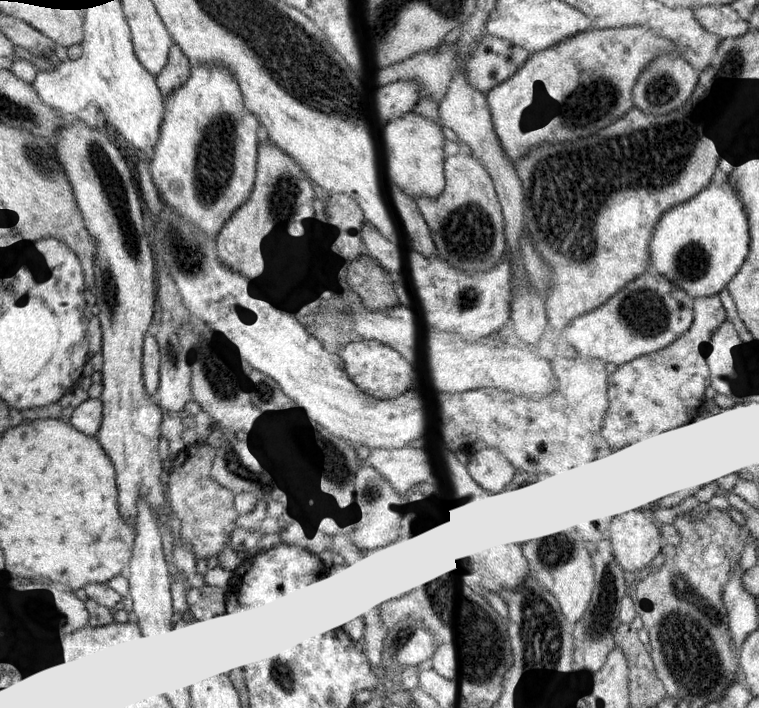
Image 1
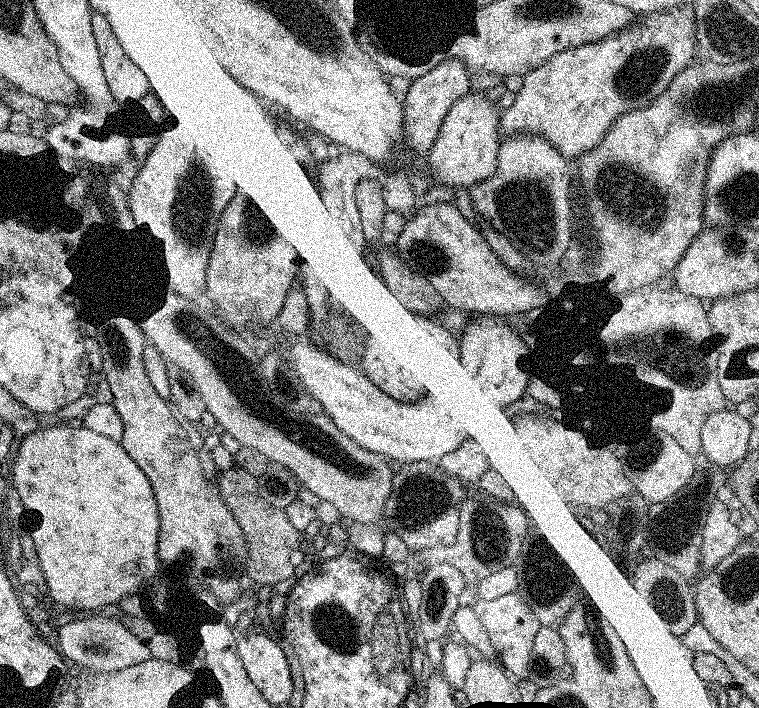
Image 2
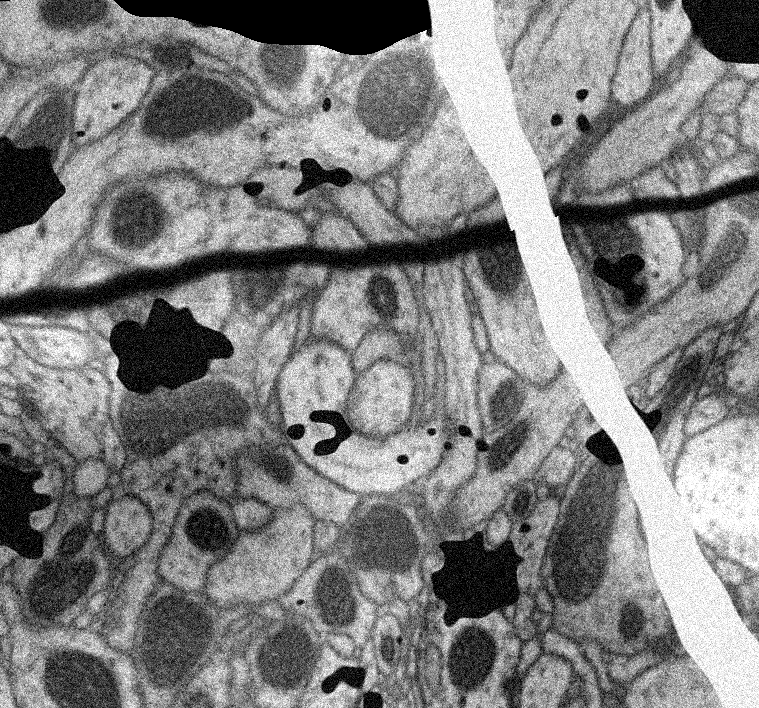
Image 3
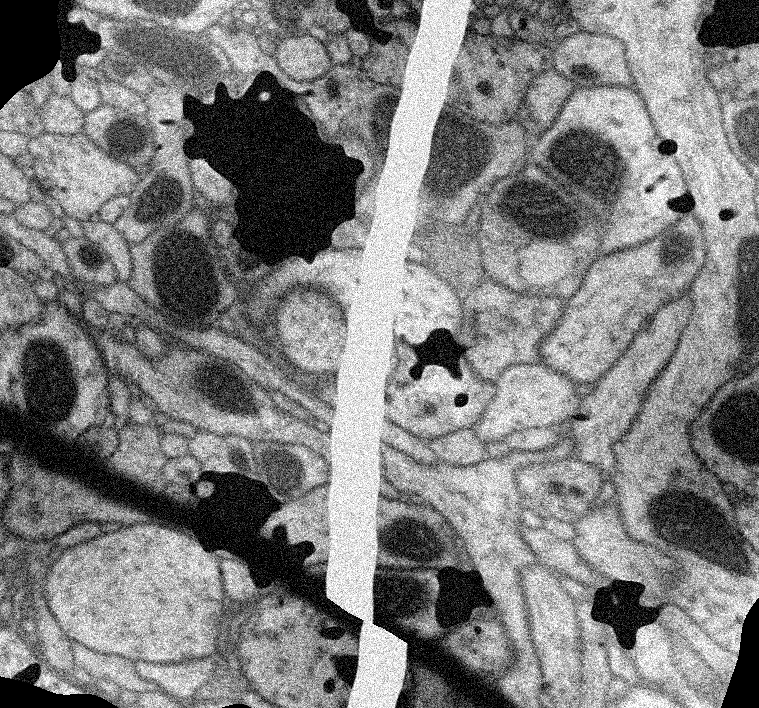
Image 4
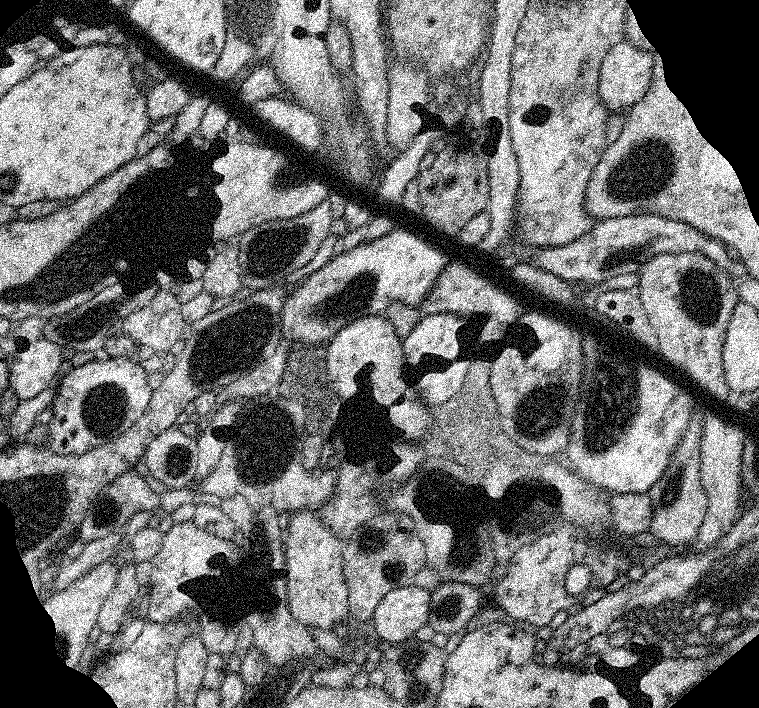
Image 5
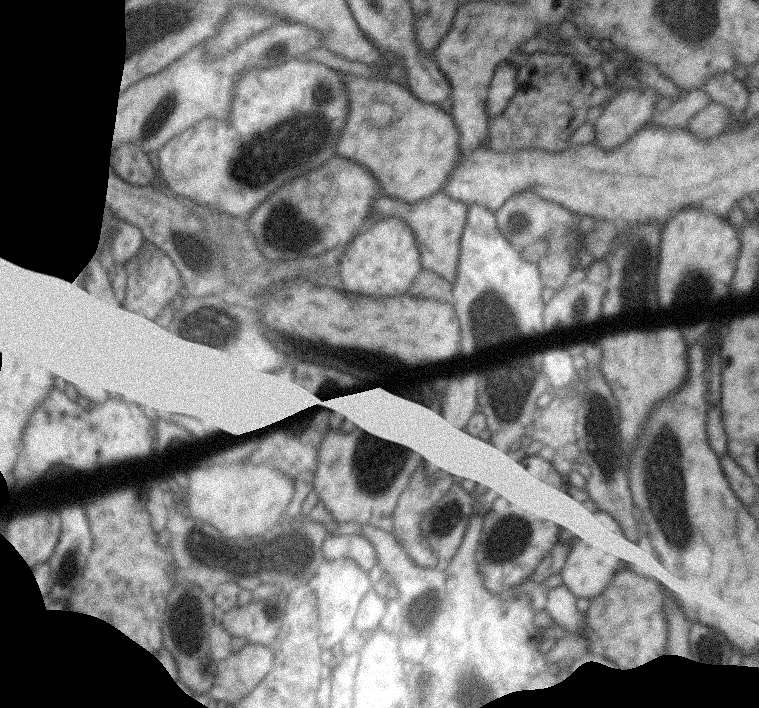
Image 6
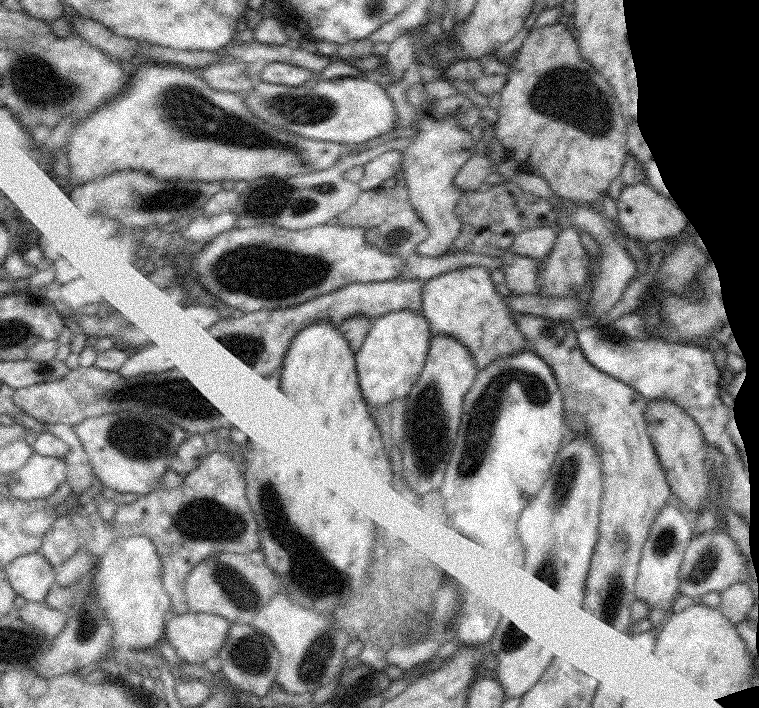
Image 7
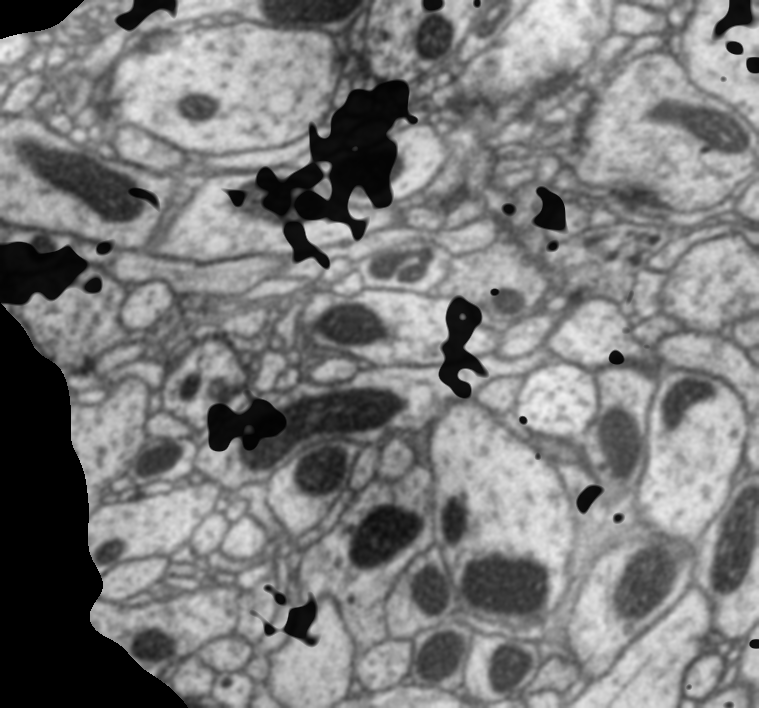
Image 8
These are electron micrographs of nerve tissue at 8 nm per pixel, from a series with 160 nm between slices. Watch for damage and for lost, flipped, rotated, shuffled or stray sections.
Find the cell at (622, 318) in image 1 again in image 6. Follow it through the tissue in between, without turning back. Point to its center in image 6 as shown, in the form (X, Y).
(133, 166)

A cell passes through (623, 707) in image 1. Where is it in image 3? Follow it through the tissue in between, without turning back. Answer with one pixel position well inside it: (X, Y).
(176, 421)

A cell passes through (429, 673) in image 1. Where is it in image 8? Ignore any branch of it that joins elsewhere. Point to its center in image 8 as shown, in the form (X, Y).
(243, 540)

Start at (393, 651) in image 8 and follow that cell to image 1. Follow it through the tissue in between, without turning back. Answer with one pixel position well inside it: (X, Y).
(635, 540)

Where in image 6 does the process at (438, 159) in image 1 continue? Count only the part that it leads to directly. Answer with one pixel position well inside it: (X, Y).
(654, 173)

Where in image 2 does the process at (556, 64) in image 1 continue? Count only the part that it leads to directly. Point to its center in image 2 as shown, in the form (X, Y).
(572, 101)

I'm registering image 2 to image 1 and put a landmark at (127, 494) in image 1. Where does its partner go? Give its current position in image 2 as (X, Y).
(171, 508)

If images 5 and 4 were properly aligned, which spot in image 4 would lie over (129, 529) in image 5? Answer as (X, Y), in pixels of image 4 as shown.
(31, 224)

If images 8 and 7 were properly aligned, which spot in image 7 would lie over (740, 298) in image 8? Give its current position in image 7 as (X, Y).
(589, 307)

